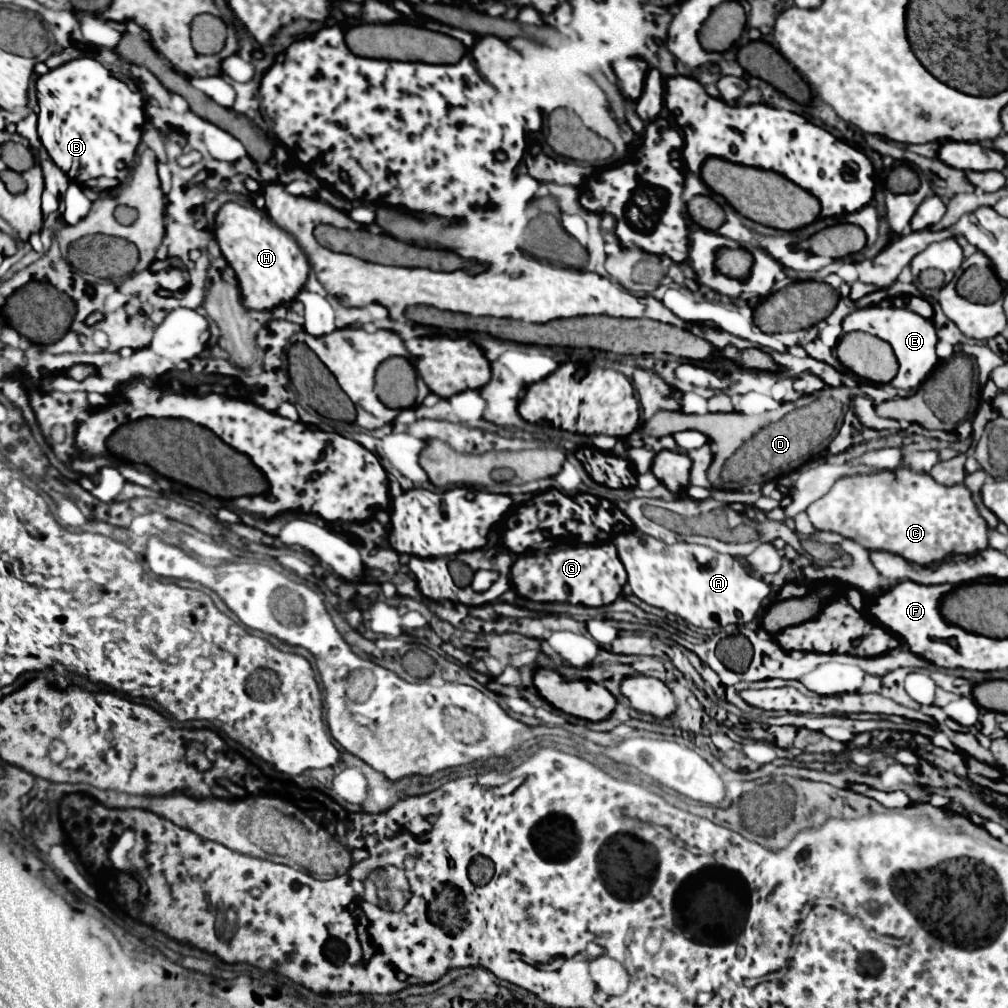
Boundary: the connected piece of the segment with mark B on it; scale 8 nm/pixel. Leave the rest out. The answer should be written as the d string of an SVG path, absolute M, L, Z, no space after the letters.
M77 58L67 64L49 70L37 78L37 132L41 144L45 146L51 160L69 176L73 182L85 182L89 178L115 178L123 180L135 158L135 148L141 138L141 128L145 124L145 100L141 94L133 92L125 82L117 80L107 68L103 68L95 58Z

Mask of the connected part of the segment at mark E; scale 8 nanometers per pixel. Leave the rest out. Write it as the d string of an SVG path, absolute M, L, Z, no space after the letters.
M869 306L869 308L853 310L843 320L843 332L853 332L853 330L867 332L867 334L877 336L891 344L891 348L897 356L897 362L899 362L899 372L897 372L895 380L891 380L891 384L895 388L903 388L903 390L917 388L929 376L929 372L935 368L935 364L939 362L939 358L935 354L935 344L937 344L935 326L931 324L931 320L925 320L923 316L919 316L907 308Z

